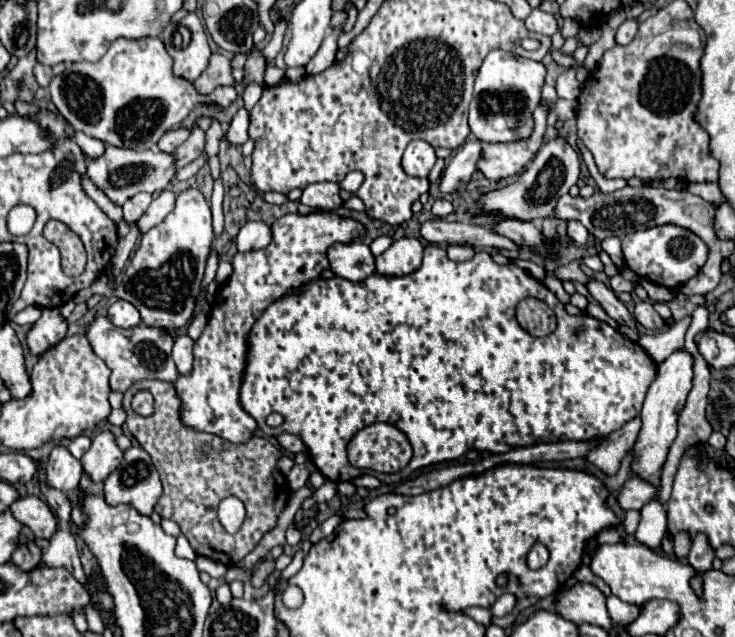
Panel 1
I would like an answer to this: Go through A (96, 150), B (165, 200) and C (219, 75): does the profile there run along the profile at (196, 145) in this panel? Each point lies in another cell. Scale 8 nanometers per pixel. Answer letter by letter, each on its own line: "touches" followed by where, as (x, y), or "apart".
A: apart
B: apart
C: apart

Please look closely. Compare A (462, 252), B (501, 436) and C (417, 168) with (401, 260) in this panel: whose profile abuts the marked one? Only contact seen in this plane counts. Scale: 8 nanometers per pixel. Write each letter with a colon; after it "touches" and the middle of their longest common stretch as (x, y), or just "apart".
A: apart
B: touches (399, 276)
C: apart

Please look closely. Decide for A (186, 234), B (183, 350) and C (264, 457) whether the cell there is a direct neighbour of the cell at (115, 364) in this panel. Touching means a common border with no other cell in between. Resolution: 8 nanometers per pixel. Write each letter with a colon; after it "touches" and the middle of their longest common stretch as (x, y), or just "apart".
A: touches (155, 327)
B: touches (172, 358)
C: touches (149, 379)

